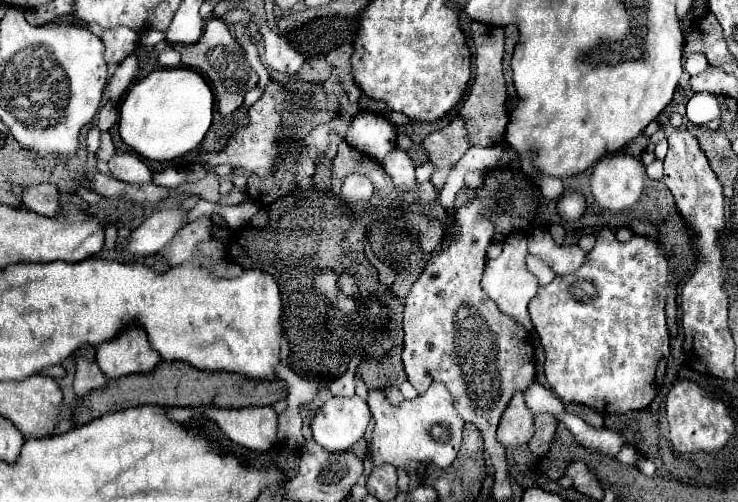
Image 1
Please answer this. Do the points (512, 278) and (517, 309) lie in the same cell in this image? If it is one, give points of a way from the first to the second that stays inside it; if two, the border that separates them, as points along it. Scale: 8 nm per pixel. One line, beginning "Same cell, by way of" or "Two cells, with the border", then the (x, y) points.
Same cell, by way of (519, 293)

